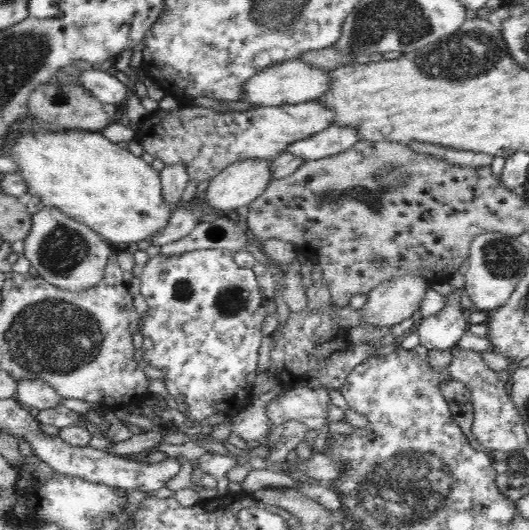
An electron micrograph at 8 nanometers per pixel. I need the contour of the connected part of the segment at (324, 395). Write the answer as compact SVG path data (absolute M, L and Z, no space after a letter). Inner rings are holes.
M309 387L283 390L278 396L266 404L266 413L271 424L282 425L288 420L305 423L311 431L318 428L328 428L327 407L331 402L329 391L319 387L317 390Z

